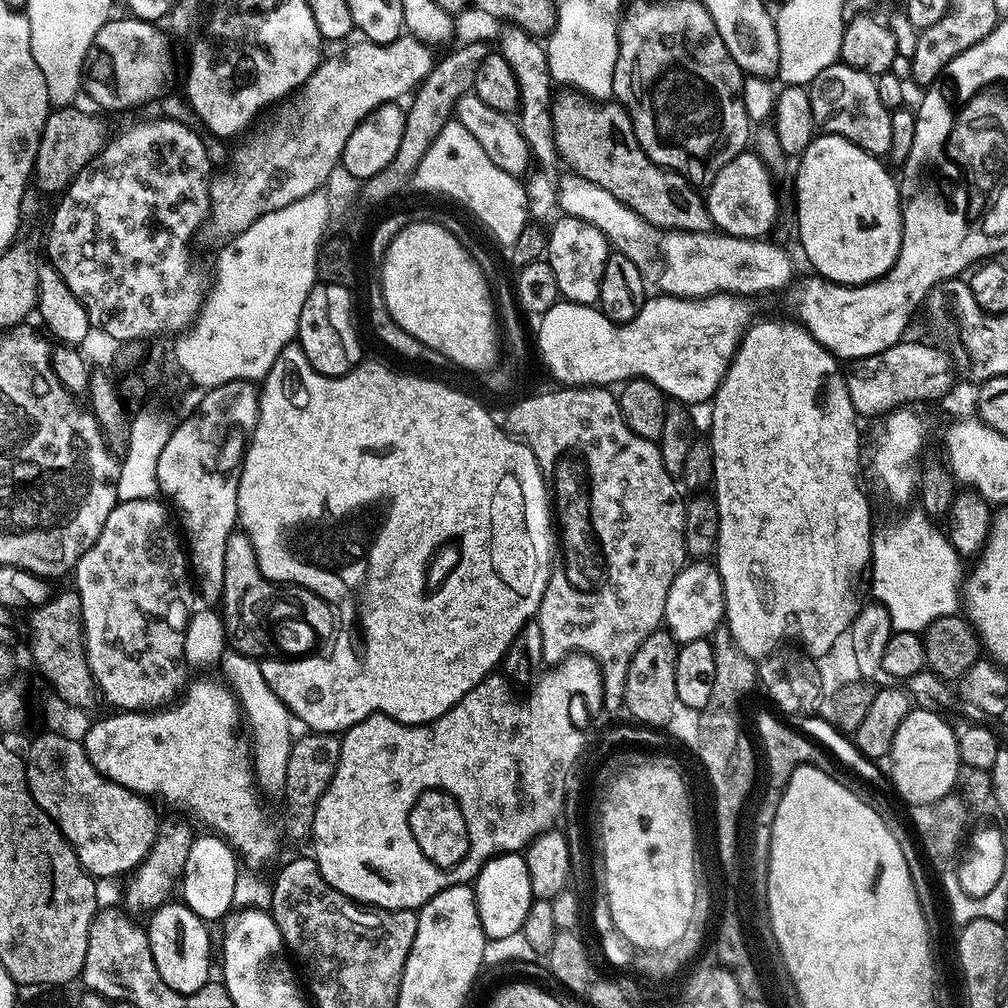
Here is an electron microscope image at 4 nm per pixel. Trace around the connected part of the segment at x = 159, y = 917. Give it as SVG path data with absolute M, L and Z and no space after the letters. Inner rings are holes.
M169 902L163 904L147 917L146 931L150 954L154 954L154 966L158 966L158 974L162 974L162 982L170 986L170 990L178 990L182 994L194 994L202 990L202 986L209 983L212 972L212 940L208 937L209 925L194 914L183 902Z

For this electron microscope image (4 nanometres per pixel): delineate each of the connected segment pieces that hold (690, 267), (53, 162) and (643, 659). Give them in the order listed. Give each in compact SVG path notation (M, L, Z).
M713 230L710 232L665 231L664 269L660 272L661 293L669 296L699 298L718 292L752 298L754 294L784 287L792 276L789 256L770 240L742 239Z
M60 106L49 111L44 129L38 142L36 167L34 169L35 187L41 193L63 193L71 185L73 178L80 173L92 159L100 153L106 143L104 124L96 116L83 112L77 106Z
M667 630L651 632L646 638L646 642L642 642L642 646L638 646L638 650L628 667L622 701L623 707L628 707L629 714L633 716L631 719L637 725L663 729L670 722L673 707L677 701L674 690L677 647L676 640Z

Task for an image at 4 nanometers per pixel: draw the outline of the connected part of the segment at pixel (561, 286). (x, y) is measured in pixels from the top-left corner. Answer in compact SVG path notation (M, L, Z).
M567 214L561 215L547 233L546 251L547 262L553 267L557 278L559 295L572 304L595 305L600 298L602 270L606 270L609 251L607 238L590 222Z

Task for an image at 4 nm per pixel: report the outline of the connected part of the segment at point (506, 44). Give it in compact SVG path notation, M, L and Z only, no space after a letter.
M507 23L500 32L501 55L514 71L515 82L519 88L518 123L522 136L526 138L529 152L539 164L557 163L555 128L553 126L552 105L554 103L554 81L549 74L547 49L533 36L521 30L520 27Z

